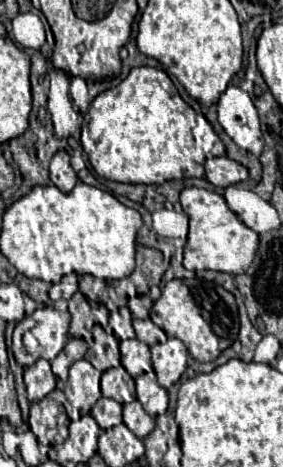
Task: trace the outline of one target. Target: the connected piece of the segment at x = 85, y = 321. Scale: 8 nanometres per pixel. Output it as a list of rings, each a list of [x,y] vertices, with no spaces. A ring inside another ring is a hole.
[[[79,291],[69,299],[69,313],[71,313],[69,333],[73,337],[85,340],[89,347],[94,344],[91,333],[93,326],[100,324],[105,327],[109,322],[107,308],[101,303],[88,301],[85,295]]]

